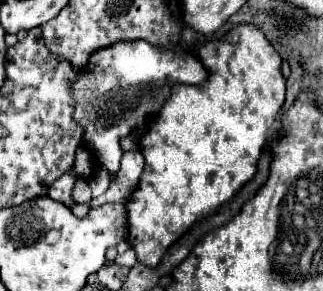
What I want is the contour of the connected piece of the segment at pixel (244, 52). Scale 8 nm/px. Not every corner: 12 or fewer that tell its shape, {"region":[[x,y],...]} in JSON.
{"region":[[242,23],[140,139],[128,245],[152,269],[256,175],[282,59]]}

